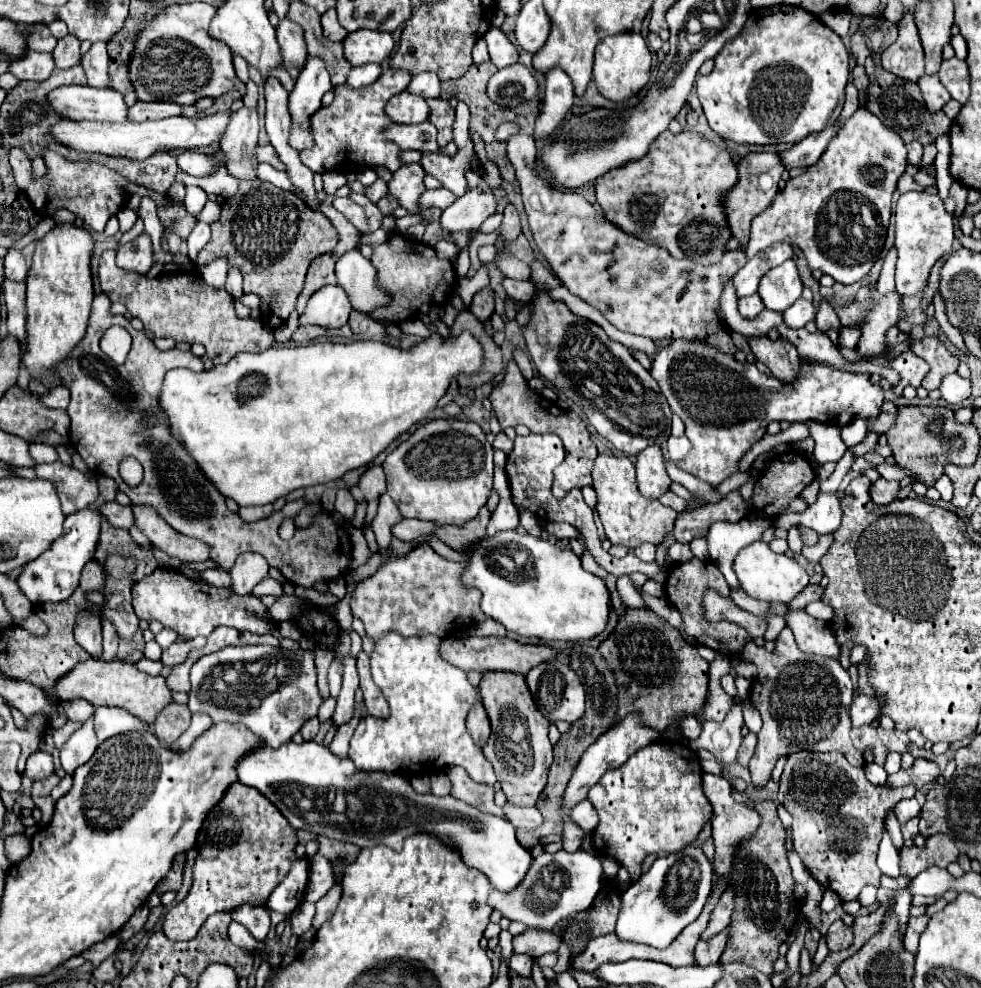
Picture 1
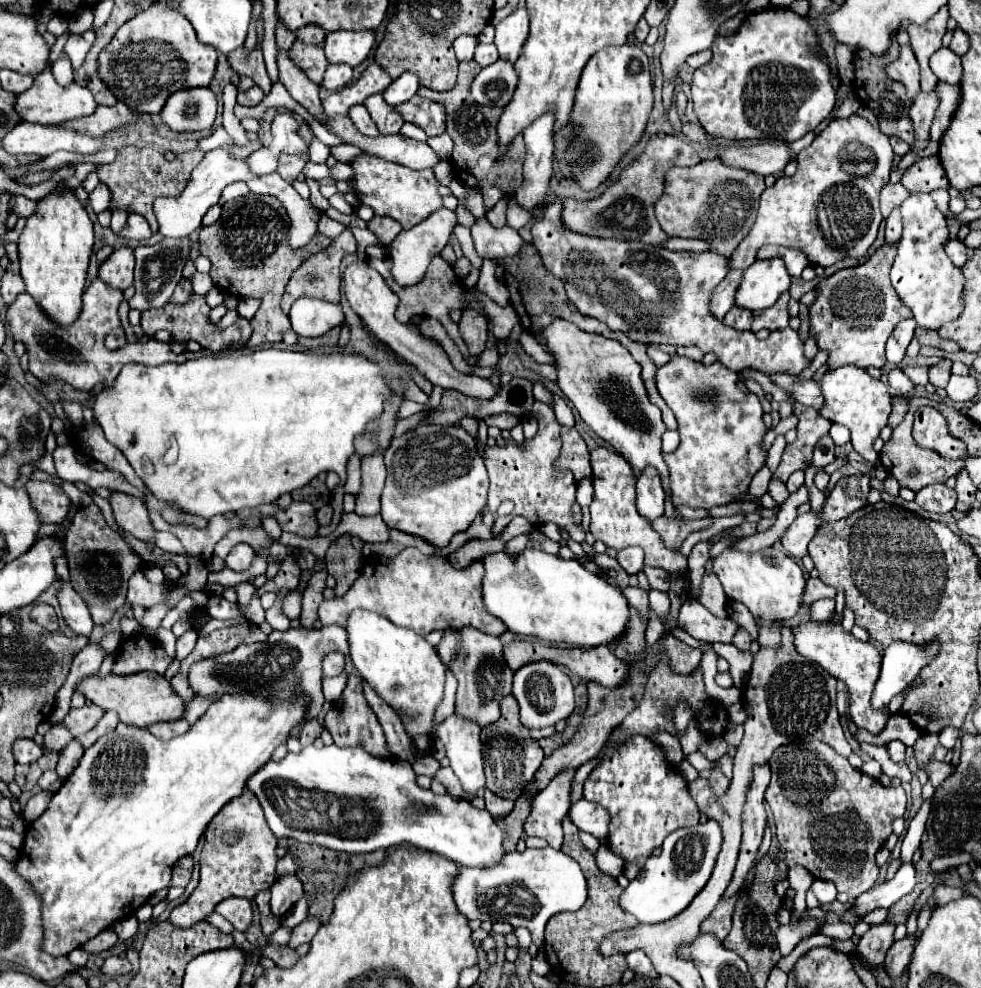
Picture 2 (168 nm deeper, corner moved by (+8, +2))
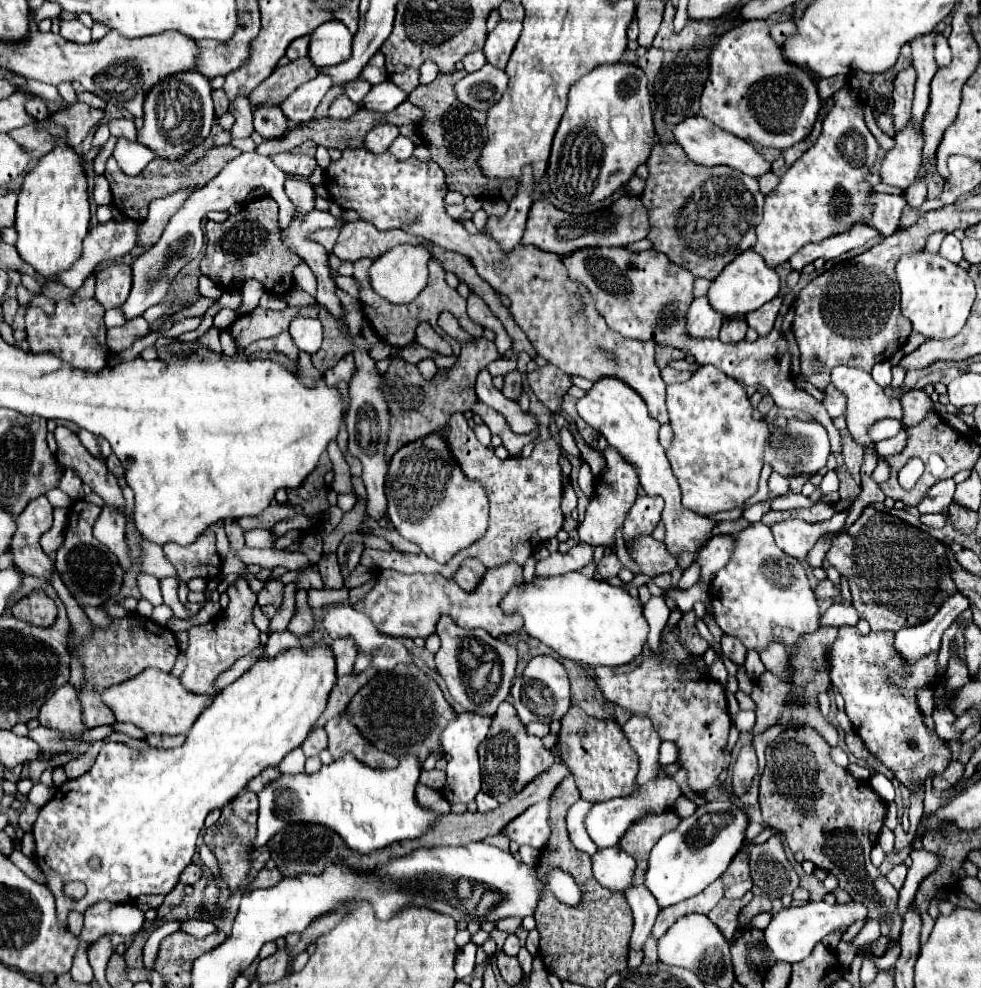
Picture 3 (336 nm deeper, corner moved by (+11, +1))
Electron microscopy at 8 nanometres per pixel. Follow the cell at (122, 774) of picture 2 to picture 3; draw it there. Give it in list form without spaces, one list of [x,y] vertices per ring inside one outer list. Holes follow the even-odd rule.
[[[315,643],[309,649],[297,647],[275,655],[275,659],[257,661],[247,673],[213,697],[213,703],[199,715],[181,747],[131,749],[123,743],[105,743],[85,775],[57,787],[53,799],[39,811],[33,825],[37,843],[35,863],[47,875],[47,887],[57,901],[59,921],[67,925],[67,913],[71,909],[85,913],[87,907],[101,899],[131,903],[137,895],[145,893],[169,895],[179,883],[183,869],[191,863],[197,835],[207,813],[227,805],[263,769],[279,765],[289,751],[301,747],[319,715],[325,711],[327,697],[335,685],[337,675],[331,647],[325,643]],[[93,855],[101,859],[99,871],[91,871],[87,865]],[[69,881],[83,881],[87,885],[87,893],[73,901],[75,905],[71,905],[71,897],[65,895],[65,885]]]

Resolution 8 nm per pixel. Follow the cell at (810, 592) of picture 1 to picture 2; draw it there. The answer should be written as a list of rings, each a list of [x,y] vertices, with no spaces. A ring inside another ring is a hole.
[[[808,578],[806,580],[806,590],[804,590],[804,596],[802,596],[802,608],[800,608],[800,614],[798,618],[808,618],[808,608],[814,600],[820,600],[820,598],[834,598],[836,596],[836,590],[826,586],[820,578]]]

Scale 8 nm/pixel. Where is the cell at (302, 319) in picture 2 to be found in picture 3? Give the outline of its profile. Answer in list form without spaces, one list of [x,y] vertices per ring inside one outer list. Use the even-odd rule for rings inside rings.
[[[297,317],[291,321],[289,333],[299,347],[299,351],[305,351],[309,355],[317,353],[321,347],[321,321],[319,319],[307,319],[307,317]]]

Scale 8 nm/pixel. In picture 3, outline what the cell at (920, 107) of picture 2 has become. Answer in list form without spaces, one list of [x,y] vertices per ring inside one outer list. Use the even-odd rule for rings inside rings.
[[[909,123],[901,133],[895,135],[895,147],[885,153],[879,167],[881,183],[907,189],[919,173],[921,165],[923,135],[917,135],[915,127]]]

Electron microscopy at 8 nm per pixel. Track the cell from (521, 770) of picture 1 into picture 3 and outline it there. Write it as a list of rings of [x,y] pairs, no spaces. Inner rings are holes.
[[[505,701],[499,705],[495,719],[491,723],[487,739],[479,745],[481,761],[481,791],[497,799],[499,803],[511,801],[527,783],[537,779],[553,765],[553,751],[543,747],[543,741],[525,731],[525,725],[517,719],[515,707]]]

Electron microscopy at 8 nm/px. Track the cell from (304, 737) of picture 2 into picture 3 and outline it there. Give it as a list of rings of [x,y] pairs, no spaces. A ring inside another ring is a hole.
[[[315,729],[309,733],[309,737],[305,739],[305,743],[301,745],[305,757],[313,757],[319,755],[323,749],[327,749],[327,733],[325,729]]]

